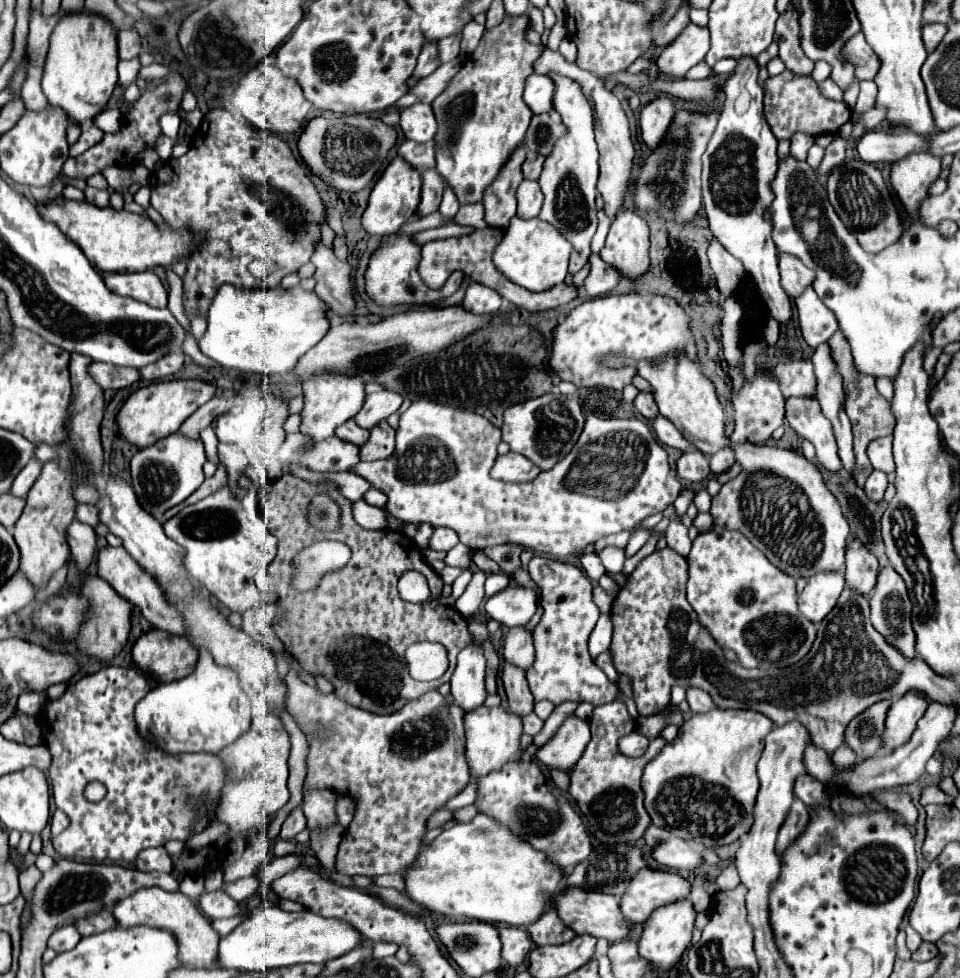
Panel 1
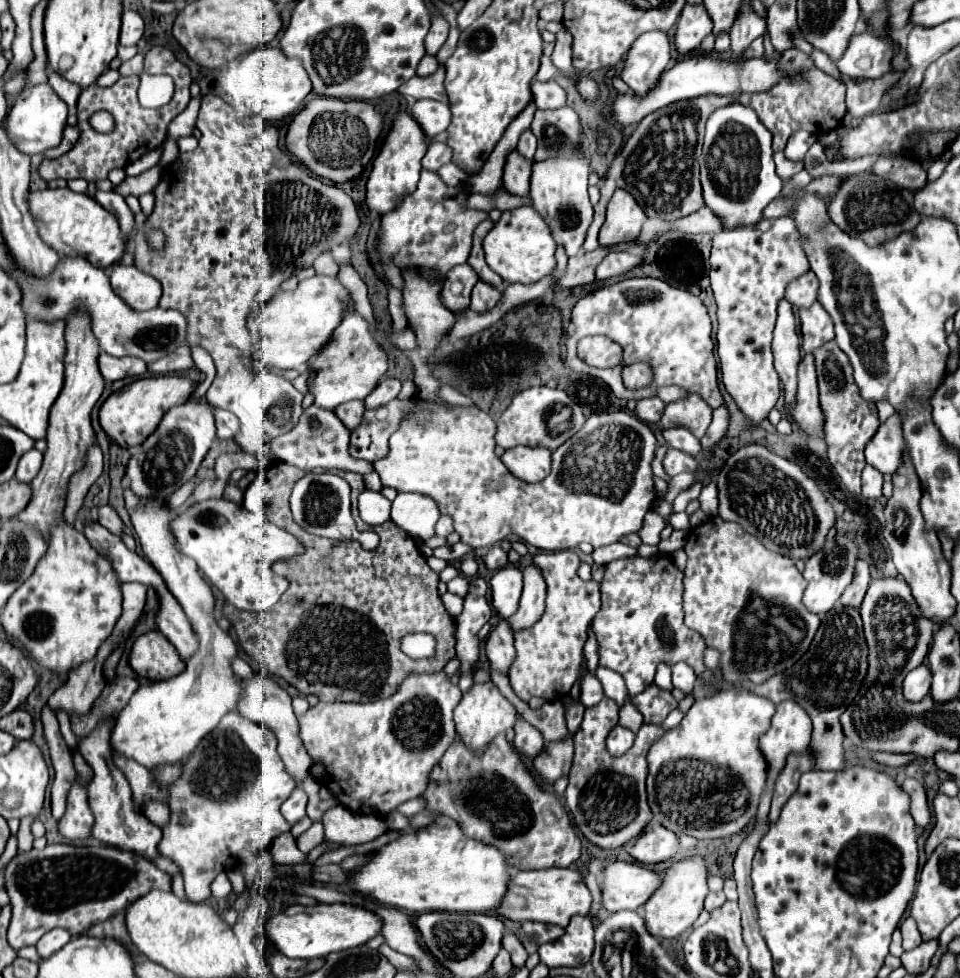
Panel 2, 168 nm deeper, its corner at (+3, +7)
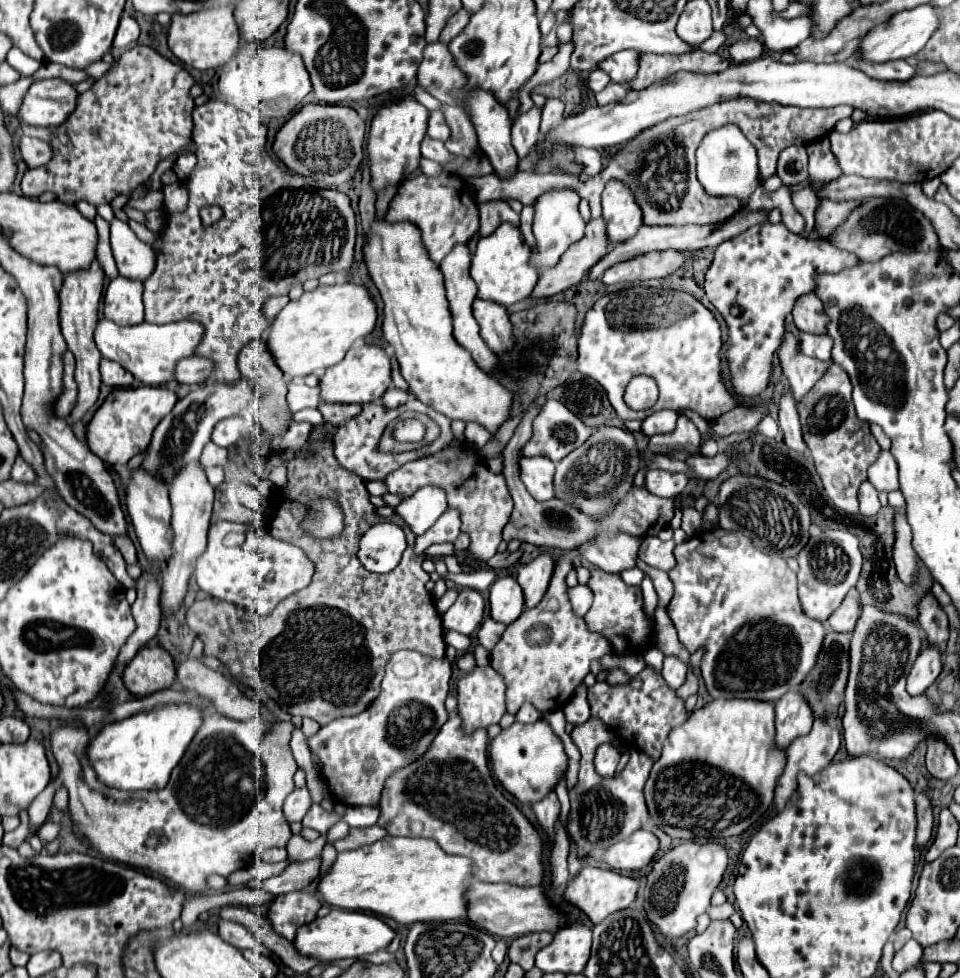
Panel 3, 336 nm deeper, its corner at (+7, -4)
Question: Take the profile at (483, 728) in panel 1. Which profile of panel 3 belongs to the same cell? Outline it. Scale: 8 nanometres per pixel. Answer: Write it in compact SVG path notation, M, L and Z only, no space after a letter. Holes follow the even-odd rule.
M474 668L458 682L458 716L462 718L464 734L498 724L506 714L502 676L488 668Z

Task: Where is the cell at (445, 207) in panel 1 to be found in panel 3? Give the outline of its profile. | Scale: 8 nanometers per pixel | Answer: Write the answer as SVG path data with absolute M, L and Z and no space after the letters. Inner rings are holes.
M422 158L422 162L420 162L420 168L422 168L422 172L424 172L426 176L432 176L432 178L446 174L446 170L442 170L442 166L440 166L440 164L436 164L436 162L430 162L430 160L426 160L426 158Z

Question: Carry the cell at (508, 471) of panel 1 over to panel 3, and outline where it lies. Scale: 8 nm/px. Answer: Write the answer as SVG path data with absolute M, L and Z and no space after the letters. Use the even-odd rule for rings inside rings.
M534 456L534 458L520 458L518 464L520 464L520 480L528 488L528 492L536 500L550 500L554 462L550 462L550 458Z

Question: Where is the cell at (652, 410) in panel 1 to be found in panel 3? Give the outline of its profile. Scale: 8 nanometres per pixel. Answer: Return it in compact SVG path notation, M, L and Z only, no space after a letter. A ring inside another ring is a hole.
M674 410L654 412L654 414L650 414L650 416L642 422L642 432L644 432L646 436L672 432L674 426L676 426L676 418L678 418L678 412L674 412Z

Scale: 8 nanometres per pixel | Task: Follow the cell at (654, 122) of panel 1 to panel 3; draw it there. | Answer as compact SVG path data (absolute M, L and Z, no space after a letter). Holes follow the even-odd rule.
M622 50L616 52L614 56L606 58L600 68L610 76L612 82L616 84L628 84L630 78L634 78L634 74L638 74L638 54L636 50Z

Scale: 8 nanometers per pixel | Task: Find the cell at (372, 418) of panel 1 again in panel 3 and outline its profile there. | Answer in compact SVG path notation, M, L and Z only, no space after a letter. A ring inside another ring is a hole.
M390 386L390 388L386 390L386 394L382 396L382 402L384 402L386 408L398 408L398 406L402 406L406 400L408 400L408 392L398 390L398 388L394 388L394 386Z

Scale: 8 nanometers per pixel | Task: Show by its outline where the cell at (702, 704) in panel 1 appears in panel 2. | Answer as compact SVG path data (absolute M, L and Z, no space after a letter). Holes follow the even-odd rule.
M674 663L672 665L672 683L674 687L682 689L684 693L690 693L696 683L696 673L686 663Z

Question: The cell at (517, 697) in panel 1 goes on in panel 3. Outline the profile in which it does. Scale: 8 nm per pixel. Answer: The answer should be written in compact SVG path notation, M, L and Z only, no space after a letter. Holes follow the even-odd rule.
M486 618L482 622L482 628L478 630L478 642L480 642L480 646L484 646L490 652L498 644L498 638L502 638L504 628L506 628L504 624L498 624L492 618Z

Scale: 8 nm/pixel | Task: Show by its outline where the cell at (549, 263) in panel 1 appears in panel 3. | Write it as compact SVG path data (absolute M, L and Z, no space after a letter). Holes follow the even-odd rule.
M510 222L496 228L486 238L480 238L476 254L472 258L470 276L478 286L478 298L490 300L502 306L512 306L524 298L528 298L538 282L538 270L530 264L532 250L524 242L524 236L518 226L510 226Z

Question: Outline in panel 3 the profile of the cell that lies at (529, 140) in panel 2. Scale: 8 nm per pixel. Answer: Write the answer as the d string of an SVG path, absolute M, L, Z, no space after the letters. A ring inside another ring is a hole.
M534 106L530 112L522 114L512 124L512 146L518 158L526 158L528 152L538 142L538 126L540 126L540 108Z

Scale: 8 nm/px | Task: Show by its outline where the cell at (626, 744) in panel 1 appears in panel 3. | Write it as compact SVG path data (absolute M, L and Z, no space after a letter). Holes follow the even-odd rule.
M612 742L598 746L598 750L596 750L596 772L600 776L614 776L618 762L620 762L620 750Z

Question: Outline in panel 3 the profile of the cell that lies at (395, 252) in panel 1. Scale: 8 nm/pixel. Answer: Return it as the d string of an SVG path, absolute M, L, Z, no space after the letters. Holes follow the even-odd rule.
M424 174L402 182L402 188L398 188L394 200L390 202L388 214L386 214L388 224L396 222L410 222L422 232L422 242L430 254L430 258L440 264L446 254L456 244L466 244L476 232L478 232L478 204L474 198L468 194L464 188L464 180L446 174L440 178L428 178Z

